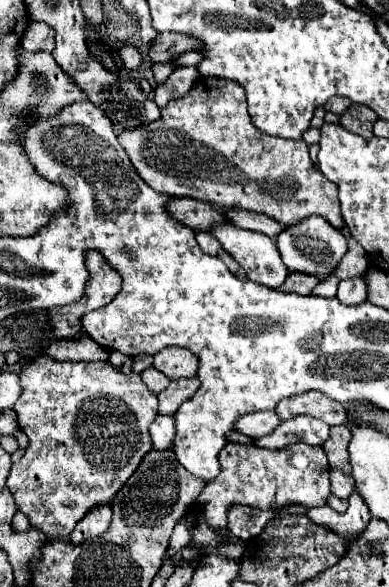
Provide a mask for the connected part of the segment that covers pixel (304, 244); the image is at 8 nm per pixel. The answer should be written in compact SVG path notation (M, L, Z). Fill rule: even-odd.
M311 215L309 219L303 219L301 223L281 231L281 235L277 237L277 249L289 271L299 271L315 275L317 279L327 279L341 261L341 257L347 253L347 239L345 235L341 235L339 229L331 227L323 217Z

